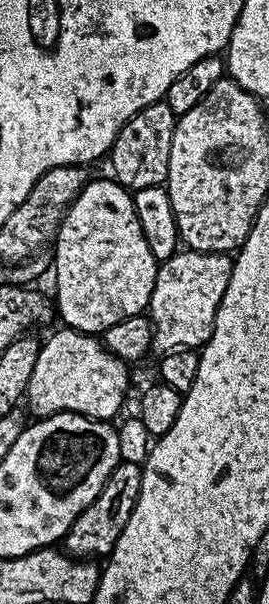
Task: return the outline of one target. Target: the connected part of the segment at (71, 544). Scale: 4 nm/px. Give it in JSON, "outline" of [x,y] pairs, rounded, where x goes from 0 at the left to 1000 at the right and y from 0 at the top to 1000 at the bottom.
{"outline":[[[454,762],[428,780],[375,808],[375,816],[342,833],[286,854],[279,866],[234,891],[238,914],[290,925],[390,925],[420,914],[442,886],[457,886],[457,873],[472,873],[472,859],[487,859],[487,846],[502,846],[502,833],[517,826],[524,805],[524,770],[513,765]]]}

